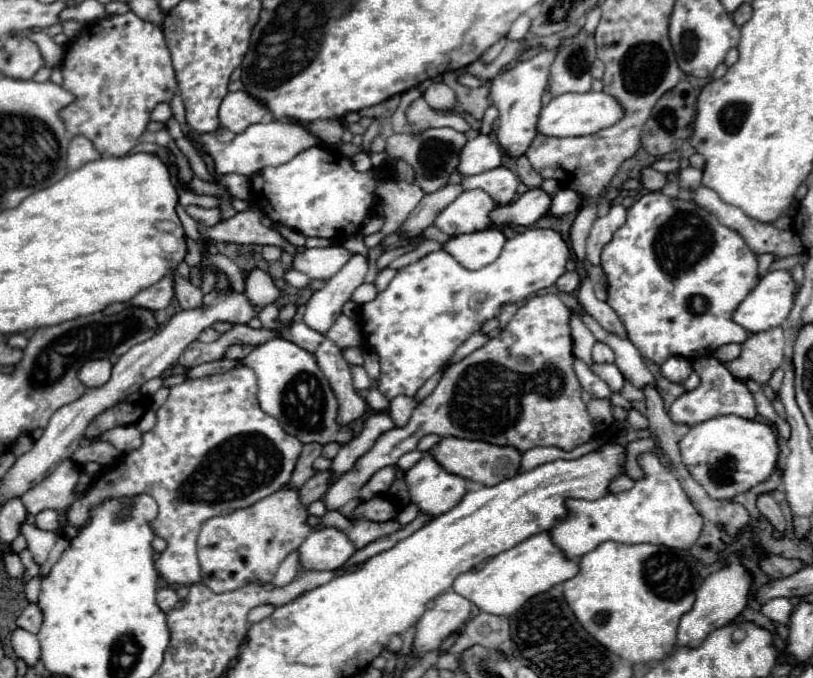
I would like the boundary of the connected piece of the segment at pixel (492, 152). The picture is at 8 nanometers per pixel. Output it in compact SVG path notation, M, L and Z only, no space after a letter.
M477 135L475 139L469 139L465 147L461 149L461 159L457 165L457 171L461 175L477 175L489 169L495 169L501 165L501 149L489 135Z

